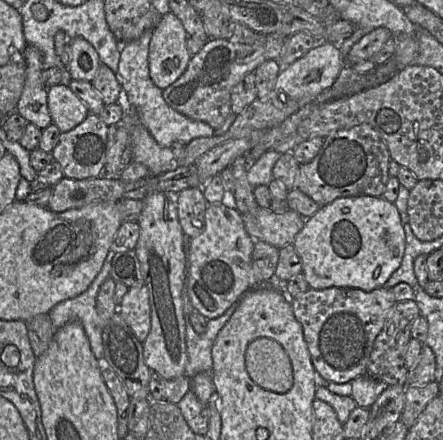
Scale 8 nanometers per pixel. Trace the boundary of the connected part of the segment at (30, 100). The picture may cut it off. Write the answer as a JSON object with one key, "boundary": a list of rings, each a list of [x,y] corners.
{"boundary":[[[29,44],[22,55],[26,62],[26,76],[16,112],[38,128],[45,129],[52,123],[52,118],[48,109],[48,89],[42,81],[42,55]]]}

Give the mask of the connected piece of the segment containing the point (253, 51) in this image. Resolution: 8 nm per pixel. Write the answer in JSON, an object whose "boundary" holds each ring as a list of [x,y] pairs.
{"boundary":[[[279,33],[265,34],[258,37],[253,44],[229,41],[228,39],[208,39],[204,46],[193,55],[184,73],[162,91],[163,99],[177,112],[186,117],[206,122],[214,130],[221,127],[231,113],[231,91],[249,72],[267,60],[278,60],[287,37]]]}

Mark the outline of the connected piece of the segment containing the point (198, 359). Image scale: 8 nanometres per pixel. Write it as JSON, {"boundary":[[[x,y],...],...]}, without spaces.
{"boundary":[[[239,298],[220,317],[209,319],[207,321],[206,331],[203,334],[196,333],[191,321],[189,321],[188,317],[183,313],[186,326],[186,349],[188,356],[185,375],[189,379],[192,379],[200,372],[211,373],[212,375],[212,347],[214,341],[219,331],[228,322],[233,312],[239,306],[241,299],[242,298]]]}

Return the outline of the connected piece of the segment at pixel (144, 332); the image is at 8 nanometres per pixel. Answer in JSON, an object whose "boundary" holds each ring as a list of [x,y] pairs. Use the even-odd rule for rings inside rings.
{"boundary":[[[131,287],[124,295],[119,312],[136,338],[144,342],[151,330],[151,311],[147,287]]]}

